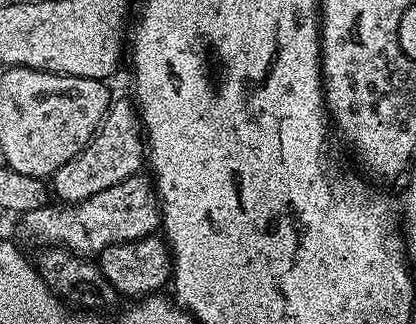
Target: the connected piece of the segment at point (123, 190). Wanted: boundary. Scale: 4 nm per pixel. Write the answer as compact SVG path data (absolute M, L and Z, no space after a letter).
M144 173L133 174L111 188L103 188L83 202L46 204L20 215L19 222L37 242L56 244L82 256L97 256L109 246L120 242L137 242L158 233L161 216L157 191Z

